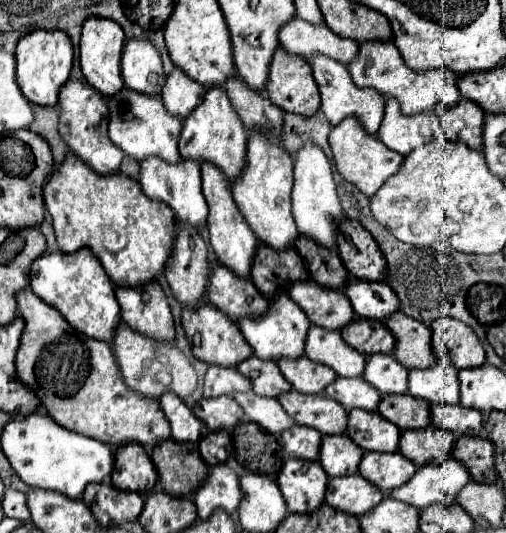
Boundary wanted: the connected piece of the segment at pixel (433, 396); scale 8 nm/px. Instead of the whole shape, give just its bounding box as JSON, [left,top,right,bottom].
[408,362,458,404]

